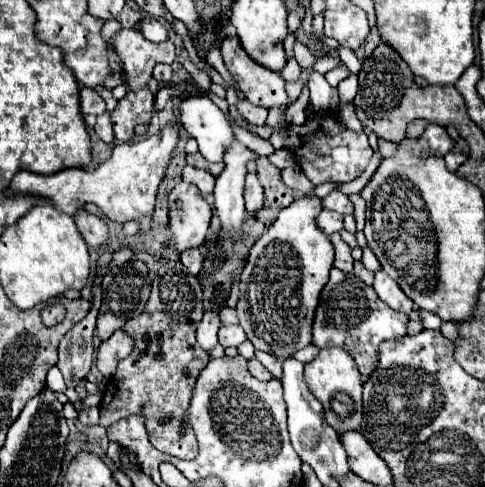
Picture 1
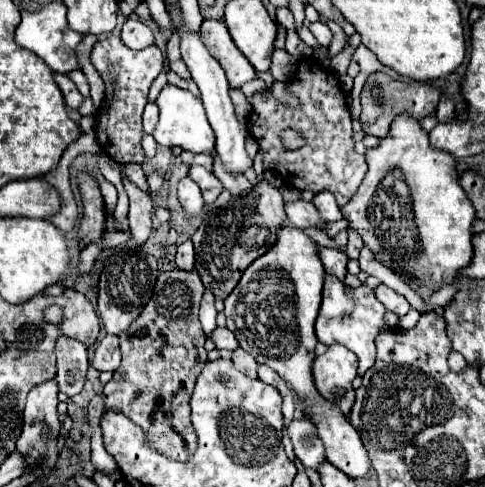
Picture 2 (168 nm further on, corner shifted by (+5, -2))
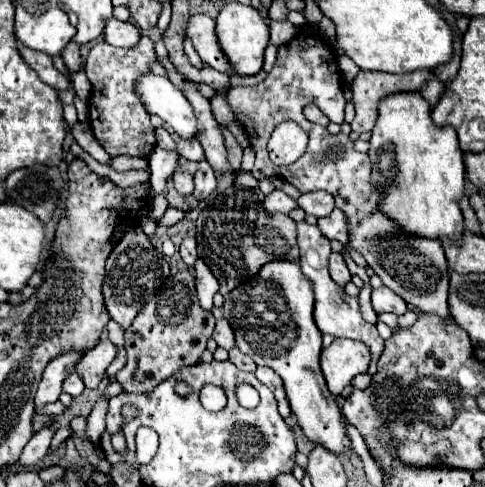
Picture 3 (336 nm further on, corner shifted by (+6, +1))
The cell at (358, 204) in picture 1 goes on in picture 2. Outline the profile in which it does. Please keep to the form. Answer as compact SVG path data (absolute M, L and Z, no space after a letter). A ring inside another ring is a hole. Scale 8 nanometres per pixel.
M347 229L347 233L349 233L349 243L347 243L347 247L345 247L345 253L349 255L349 259L357 259L357 257L359 257L359 251L361 251L361 247L363 247L361 235L359 235L357 231L353 231L353 229Z

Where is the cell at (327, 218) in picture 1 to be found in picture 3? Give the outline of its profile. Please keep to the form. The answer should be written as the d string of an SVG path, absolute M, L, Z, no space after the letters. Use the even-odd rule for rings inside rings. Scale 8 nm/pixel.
M272 190L266 198L264 198L264 210L270 214L290 214L290 210L294 210L298 204L294 198L290 198L288 194L284 194L282 190Z

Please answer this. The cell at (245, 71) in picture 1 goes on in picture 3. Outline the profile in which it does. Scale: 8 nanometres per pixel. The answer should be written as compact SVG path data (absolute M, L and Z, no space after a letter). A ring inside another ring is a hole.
M194 14L188 20L188 28L186 28L186 36L190 38L194 50L198 52L198 56L202 58L204 64L212 66L218 72L224 72L228 76L232 76L232 66L226 60L226 56L220 50L218 38L216 38L216 22L204 14Z

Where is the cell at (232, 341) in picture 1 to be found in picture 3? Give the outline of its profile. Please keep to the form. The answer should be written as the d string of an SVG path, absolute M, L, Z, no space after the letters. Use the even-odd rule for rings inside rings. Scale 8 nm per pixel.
M224 318L216 322L216 330L214 330L212 338L216 340L216 344L220 348L226 348L226 350L234 348L234 332L232 332L232 328L228 326L228 322Z

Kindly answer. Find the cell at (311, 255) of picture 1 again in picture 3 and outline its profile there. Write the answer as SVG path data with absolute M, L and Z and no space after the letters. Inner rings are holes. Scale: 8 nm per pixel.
M270 262L268 266L262 266L260 274L252 278L252 282L248 282L248 288L236 288L224 300L224 318L230 322L234 330L236 346L244 350L244 354L252 356L252 360L258 366L268 366L282 378L284 390L290 402L290 410L298 418L298 426L302 428L304 436L316 444L322 444L334 454L350 452L348 438L344 432L342 412L338 408L336 398L330 394L326 380L322 376L322 370L320 370L318 358L322 352L322 334L318 326L314 324L312 310L314 310L312 284L304 278L296 262Z

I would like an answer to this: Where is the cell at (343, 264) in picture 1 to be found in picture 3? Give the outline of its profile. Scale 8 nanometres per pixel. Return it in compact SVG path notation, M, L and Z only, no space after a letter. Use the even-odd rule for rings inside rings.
M334 252L334 254L330 256L330 264L328 264L328 266L330 266L330 276L332 276L332 280L334 280L338 286L344 286L344 284L350 282L352 274L350 274L350 270L348 270L342 254L336 254L336 252Z

